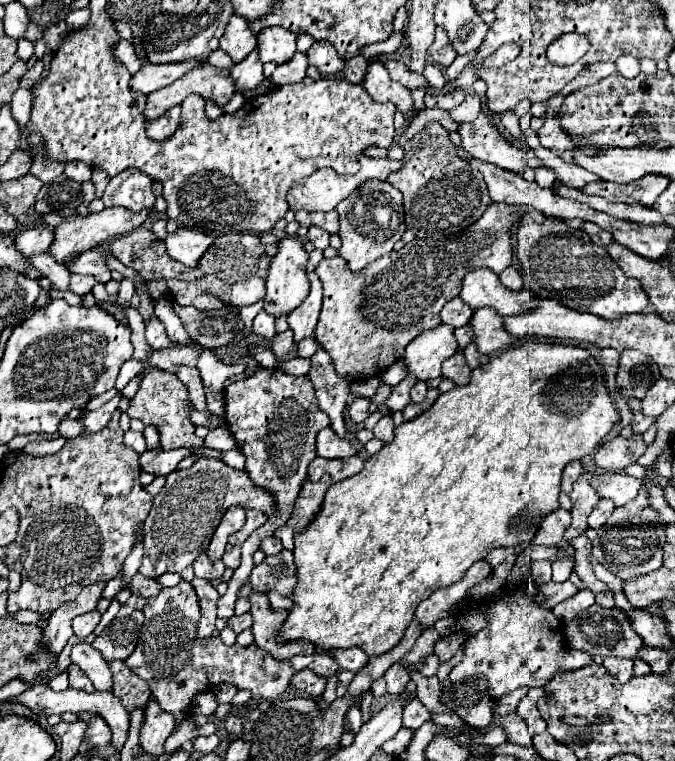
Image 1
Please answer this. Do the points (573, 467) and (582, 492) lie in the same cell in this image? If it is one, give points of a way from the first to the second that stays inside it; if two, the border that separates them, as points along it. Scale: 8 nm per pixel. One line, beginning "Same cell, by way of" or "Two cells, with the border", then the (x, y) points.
Two cells, with the border (570, 495), (570, 492), (572, 492), (572, 488), (573, 485), (576, 483), (576, 480), (578, 480), (578, 478), (586, 470)

